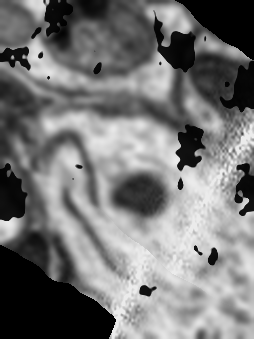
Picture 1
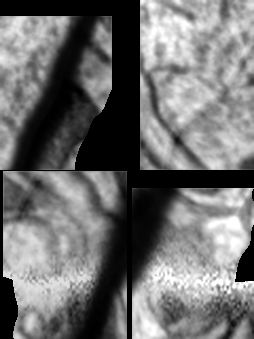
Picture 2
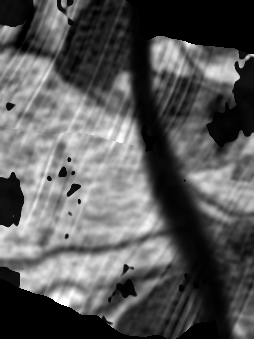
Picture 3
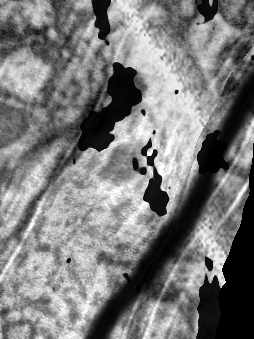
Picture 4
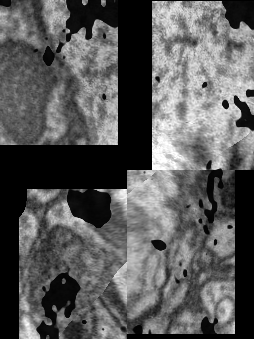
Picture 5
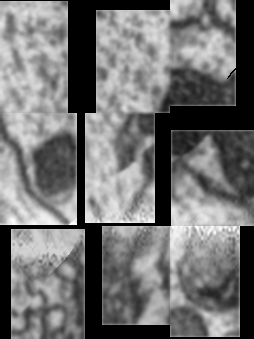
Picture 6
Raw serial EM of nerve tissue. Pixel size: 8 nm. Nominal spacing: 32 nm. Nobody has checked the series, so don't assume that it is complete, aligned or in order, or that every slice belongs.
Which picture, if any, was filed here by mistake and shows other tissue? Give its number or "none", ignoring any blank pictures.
none

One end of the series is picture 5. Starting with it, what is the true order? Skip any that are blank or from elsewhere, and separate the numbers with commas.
5, 4, 2, 1, 3, 6

